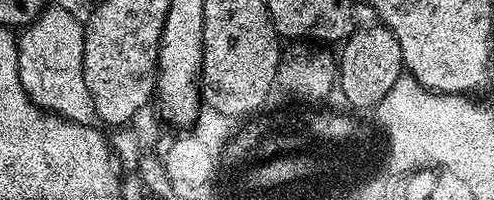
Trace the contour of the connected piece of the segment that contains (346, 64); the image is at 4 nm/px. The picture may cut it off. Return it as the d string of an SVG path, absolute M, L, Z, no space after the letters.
M376 24L371 28L356 28L355 32L342 42L343 54L337 57L337 89L355 109L374 110L385 95L389 95L389 87L404 76L405 66L401 55L401 43L393 35L393 31Z

